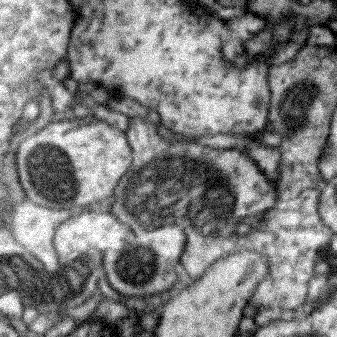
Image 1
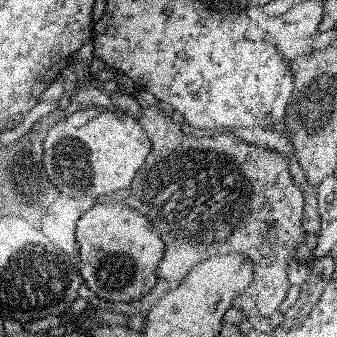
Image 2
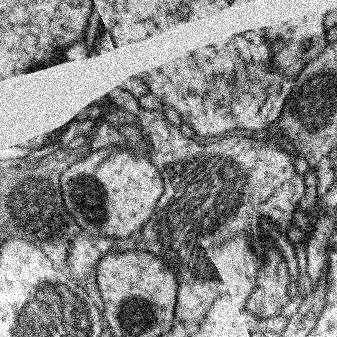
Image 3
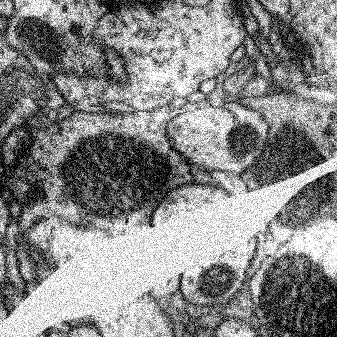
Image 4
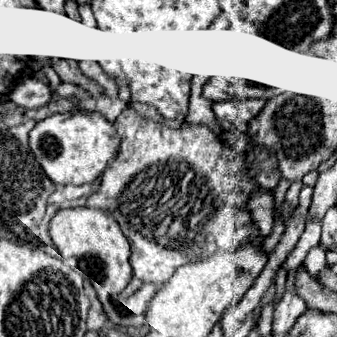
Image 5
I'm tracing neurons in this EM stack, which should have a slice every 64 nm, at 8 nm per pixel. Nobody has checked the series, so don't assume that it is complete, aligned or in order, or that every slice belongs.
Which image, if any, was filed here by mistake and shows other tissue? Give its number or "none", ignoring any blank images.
none

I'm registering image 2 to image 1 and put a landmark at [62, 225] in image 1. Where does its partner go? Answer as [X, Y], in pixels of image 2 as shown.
[82, 217]

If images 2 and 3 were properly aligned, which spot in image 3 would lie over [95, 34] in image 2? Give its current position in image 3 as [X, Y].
[94, 39]

